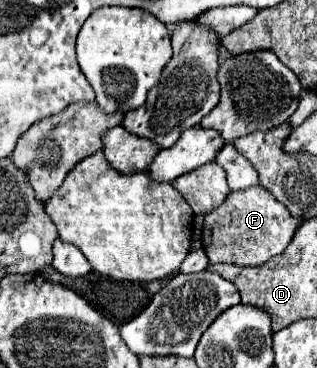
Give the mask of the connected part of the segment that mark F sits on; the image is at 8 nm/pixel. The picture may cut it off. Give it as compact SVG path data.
M260 186L246 190L232 190L226 200L204 216L202 244L210 264L236 264L236 266L260 266L270 258L284 252L290 244L300 220Z

